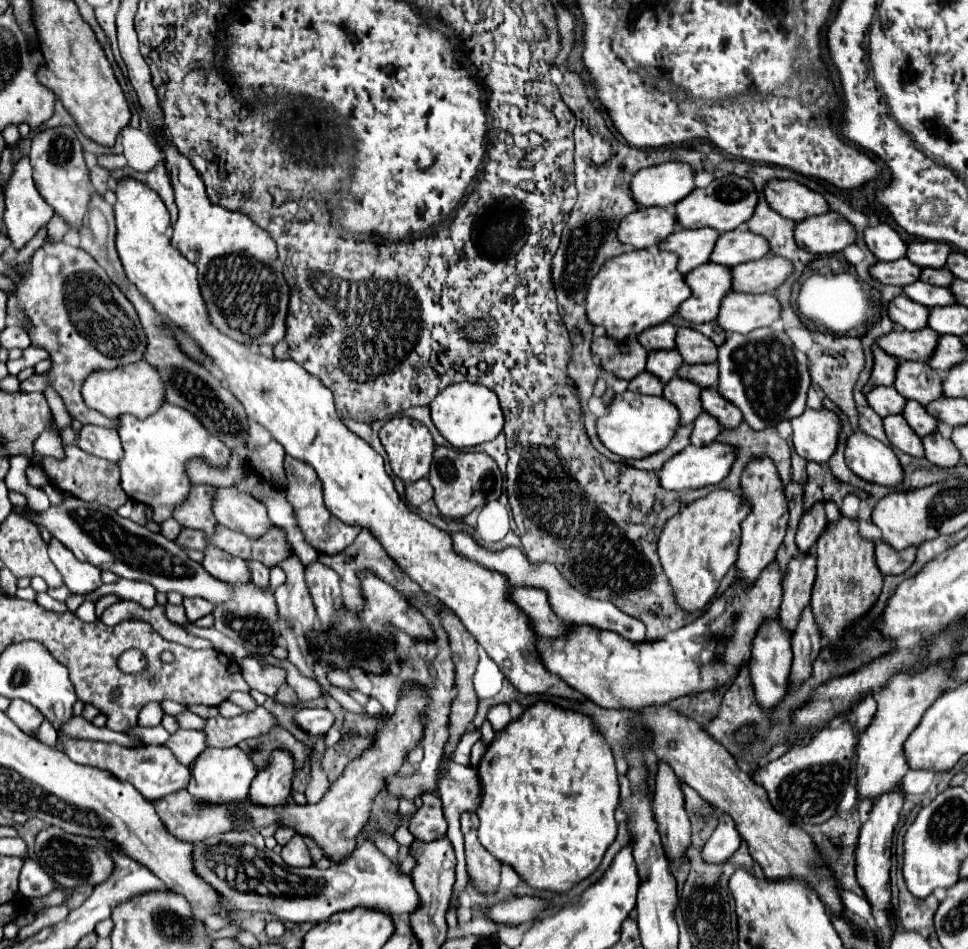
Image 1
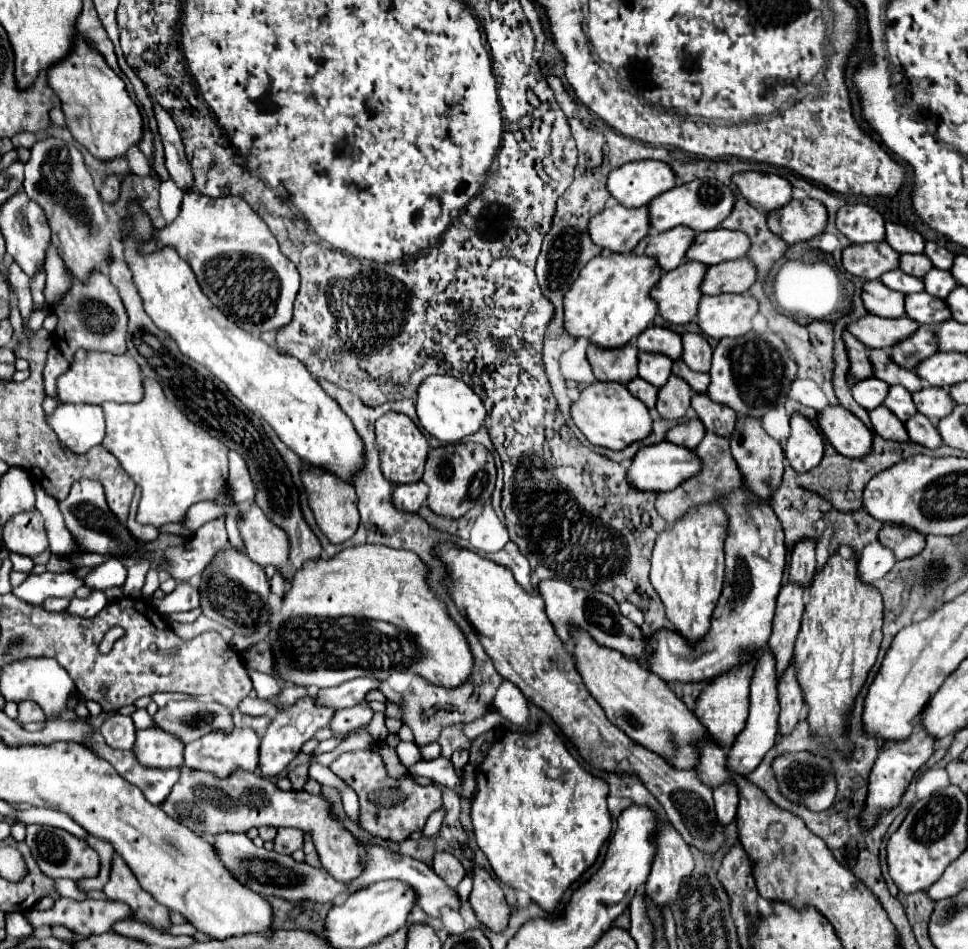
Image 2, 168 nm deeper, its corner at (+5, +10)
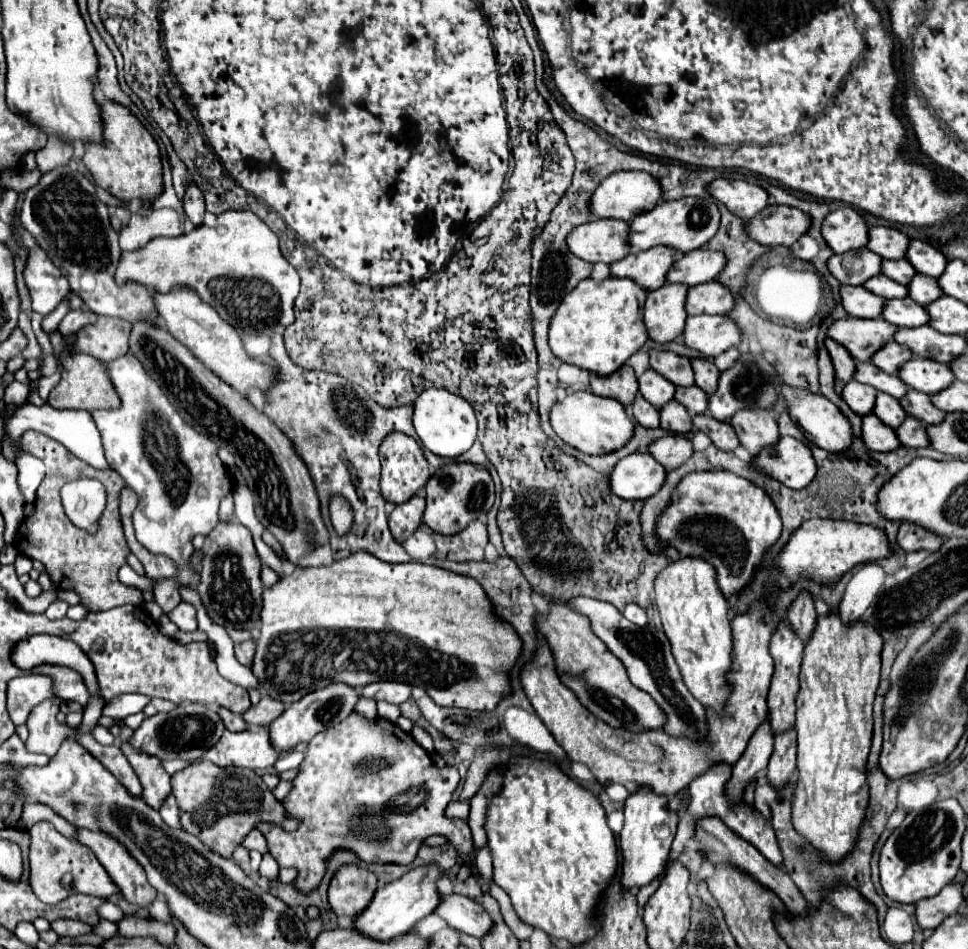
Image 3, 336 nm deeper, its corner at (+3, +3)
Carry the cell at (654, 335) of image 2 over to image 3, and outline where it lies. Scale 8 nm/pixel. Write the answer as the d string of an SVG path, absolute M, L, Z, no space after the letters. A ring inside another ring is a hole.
M651 351L651 369L677 387L693 385L691 363L685 357L679 357L671 351Z

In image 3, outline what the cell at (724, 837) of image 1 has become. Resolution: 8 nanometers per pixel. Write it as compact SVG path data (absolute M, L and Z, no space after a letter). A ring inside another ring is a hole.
M765 721L757 733L751 737L745 753L741 755L741 759L733 765L733 775L727 783L727 795L735 801L739 797L743 797L743 789L745 785L767 767L769 757L773 753L773 733L769 723Z

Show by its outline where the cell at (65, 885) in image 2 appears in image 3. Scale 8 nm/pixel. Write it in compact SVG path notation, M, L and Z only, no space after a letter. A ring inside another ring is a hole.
M105 903L105 905L101 905L101 907L99 907L99 913L101 913L103 919L113 921L113 923L117 923L117 921L123 919L123 911L121 911L121 907L115 905L115 903Z

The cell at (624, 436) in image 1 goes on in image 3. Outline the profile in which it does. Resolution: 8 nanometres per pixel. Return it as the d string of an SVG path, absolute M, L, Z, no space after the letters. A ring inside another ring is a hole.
M575 391L567 395L563 401L557 401L551 407L549 423L553 431L571 447L587 453L587 455L605 455L615 449L621 449L633 435L633 421L629 421L625 407L615 399L597 397L587 391Z

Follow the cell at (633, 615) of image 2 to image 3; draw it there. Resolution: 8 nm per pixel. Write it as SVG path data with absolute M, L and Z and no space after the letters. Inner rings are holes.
M629 603L629 605L625 607L623 615L625 615L631 623L635 623L635 625L639 625L639 627L645 627L645 625L647 625L647 613L645 613L645 609L641 609L641 607L635 605L635 603Z

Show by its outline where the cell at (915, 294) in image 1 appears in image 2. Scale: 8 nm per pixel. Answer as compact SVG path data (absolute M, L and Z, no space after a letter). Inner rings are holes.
M893 270L893 272L885 272L881 276L881 282L897 292L903 292L903 294L913 294L913 292L923 292L925 286L923 286L923 280L919 278L913 278L901 270Z

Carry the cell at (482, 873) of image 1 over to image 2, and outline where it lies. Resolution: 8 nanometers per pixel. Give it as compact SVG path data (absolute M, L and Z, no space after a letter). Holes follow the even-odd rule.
M473 862L471 878L473 878L473 890L471 890L469 902L471 902L477 918L497 932L505 930L511 908L507 906L503 890L497 884L495 876L487 868Z

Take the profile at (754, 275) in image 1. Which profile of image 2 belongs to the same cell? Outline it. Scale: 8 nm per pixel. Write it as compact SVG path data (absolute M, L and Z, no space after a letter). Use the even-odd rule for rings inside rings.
M737 258L733 262L721 262L721 266L709 266L701 284L703 294L721 292L747 292L757 280L757 266L749 258Z

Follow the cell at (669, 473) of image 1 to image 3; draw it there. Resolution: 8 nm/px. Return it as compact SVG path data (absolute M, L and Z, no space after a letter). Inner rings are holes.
M631 453L623 457L617 465L611 481L611 493L623 497L625 501L647 499L655 495L665 479L665 469L649 453Z

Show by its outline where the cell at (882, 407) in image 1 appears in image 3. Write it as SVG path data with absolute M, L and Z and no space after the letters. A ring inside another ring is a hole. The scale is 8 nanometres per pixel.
M849 381L843 391L841 391L841 399L857 413L857 415L867 415L873 411L875 405L875 395L877 391L871 389L869 385L861 385L857 381Z

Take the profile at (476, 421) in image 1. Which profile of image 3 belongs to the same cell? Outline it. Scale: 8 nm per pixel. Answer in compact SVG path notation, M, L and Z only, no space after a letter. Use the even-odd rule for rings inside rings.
M431 387L417 397L413 407L415 407L413 427L417 431L421 445L427 451L431 451L433 455L439 455L439 457L455 459L471 449L471 445L477 437L477 419L475 419L471 405L463 397L457 397L457 395L449 393L447 389Z

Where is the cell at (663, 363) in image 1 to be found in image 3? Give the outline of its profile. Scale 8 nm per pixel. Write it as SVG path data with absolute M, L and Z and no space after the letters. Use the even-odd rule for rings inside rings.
M647 369L639 377L639 393L643 395L645 401L649 401L653 407L661 409L669 401L673 401L675 395L675 385L671 385L663 375L655 373L653 369Z

